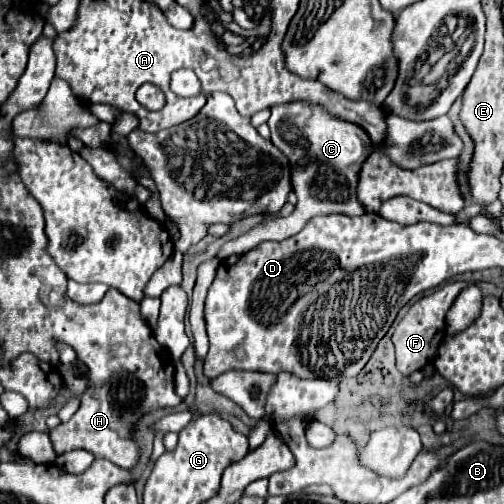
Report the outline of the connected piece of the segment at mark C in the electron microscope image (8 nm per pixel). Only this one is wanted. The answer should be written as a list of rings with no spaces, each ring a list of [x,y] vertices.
[[[291,102],[283,104],[281,108],[271,108],[269,128],[271,142],[277,144],[279,150],[283,150],[283,154],[287,154],[291,162],[293,188],[299,196],[299,204],[291,216],[271,218],[243,234],[243,252],[265,240],[279,242],[283,238],[291,238],[299,234],[305,228],[305,224],[315,216],[363,214],[363,206],[355,198],[355,186],[359,178],[359,168],[369,158],[373,142],[361,126],[347,120],[339,120],[331,116],[327,110],[321,110],[321,106],[311,106],[307,102]]]

